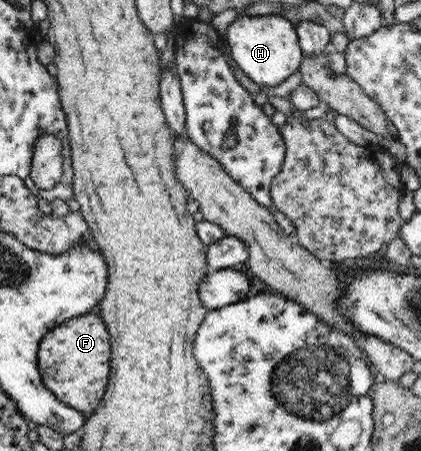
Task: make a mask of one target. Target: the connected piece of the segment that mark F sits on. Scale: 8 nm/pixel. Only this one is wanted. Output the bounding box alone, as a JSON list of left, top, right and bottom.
[37,312,109,414]

